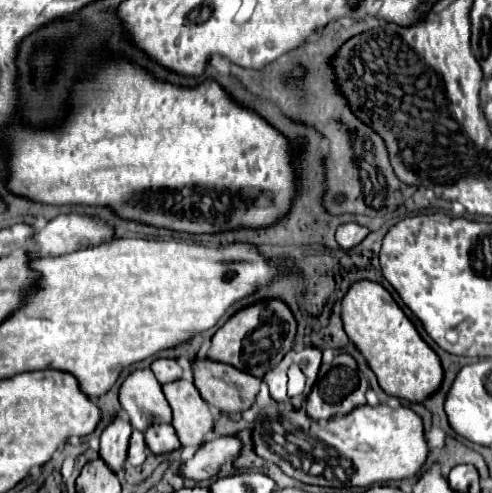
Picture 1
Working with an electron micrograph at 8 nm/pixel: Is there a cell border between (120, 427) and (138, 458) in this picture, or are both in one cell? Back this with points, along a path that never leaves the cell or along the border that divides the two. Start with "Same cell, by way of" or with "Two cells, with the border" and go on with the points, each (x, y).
Two cells, with the border (125, 463), (127, 459), (128, 443), (132, 431), (134, 429)

